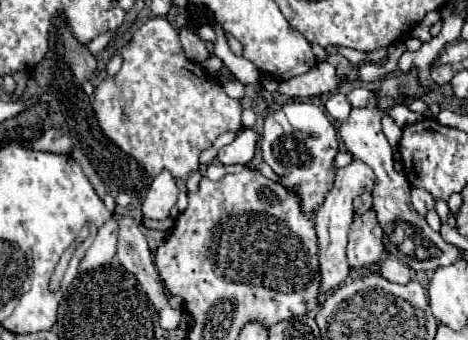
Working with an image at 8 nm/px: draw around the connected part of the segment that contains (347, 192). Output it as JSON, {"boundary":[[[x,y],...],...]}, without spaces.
{"boundary":[[[355,158],[349,166],[337,170],[335,186],[327,194],[323,206],[317,210],[315,228],[317,228],[317,238],[319,238],[319,272],[321,272],[319,294],[327,294],[327,292],[339,288],[341,282],[349,276],[345,246],[347,246],[347,232],[349,232],[349,226],[353,220],[353,200],[355,200],[355,196],[359,196],[363,192],[371,192],[373,180],[375,180],[373,172],[363,170],[363,162]]]}

